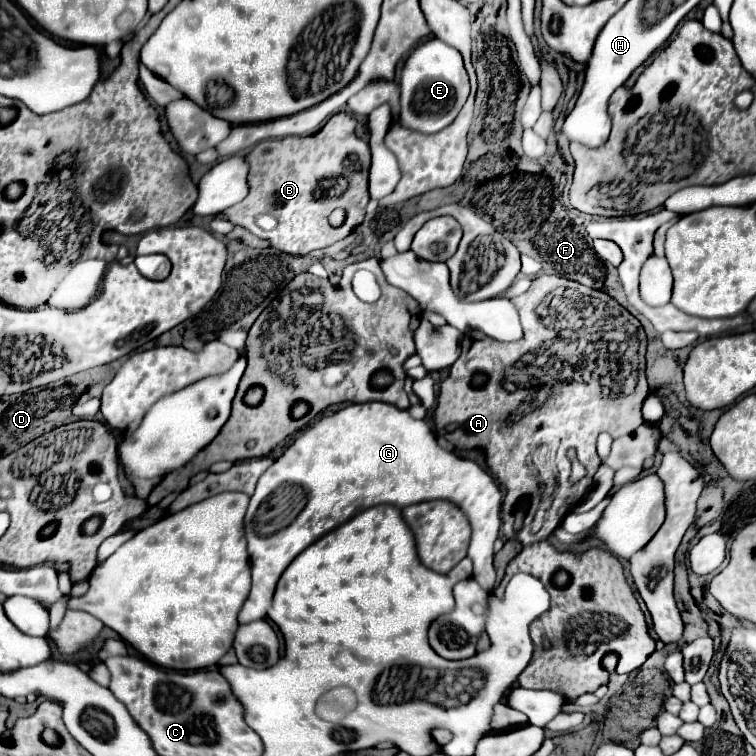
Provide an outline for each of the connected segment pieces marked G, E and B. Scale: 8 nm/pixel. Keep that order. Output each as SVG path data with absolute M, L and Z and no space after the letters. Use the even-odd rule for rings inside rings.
M365 402L365 404L349 404L341 408L333 416L317 420L313 426L301 432L301 436L277 458L259 478L255 494L251 496L249 510L245 516L245 532L249 542L251 556L251 594L239 612L239 624L247 624L251 620L261 620L267 616L271 606L277 580L283 570L293 562L297 554L301 554L315 540L335 530L337 526L351 520L355 514L377 506L377 504L393 504L397 508L405 508L425 500L451 500L457 504L469 518L473 536L469 544L469 558L473 560L473 578L487 590L493 590L495 570L493 570L493 544L501 530L501 492L493 478L479 468L471 460L463 460L453 452L443 450L433 430L425 420L415 420L407 410L399 410L393 404L385 402Z
M437 38L415 46L401 70L401 110L403 126L417 132L439 132L451 124L469 96L469 78L461 54Z
M339 112L339 114L335 114L335 116L331 116L331 118L329 118L329 122L327 122L327 124L325 124L325 126L323 126L323 128L321 128L321 130L319 130L319 132L317 132L317 134L313 134L313 136L289 136L289 138L279 138L279 140L265 140L265 142L259 142L259 144L257 144L257 146L255 146L255 148L253 148L253 150L251 150L251 152L249 152L249 154L247 154L247 156L245 156L245 158L247 158L247 162L249 162L249 168L251 168L251 170L249 170L249 178L247 178L247 180L249 180L249 194L247 194L247 198L245 198L245 200L243 200L243 202L239 202L239 204L235 204L235 206L233 206L233 208L229 208L229 210L225 210L225 212L223 212L223 214L225 214L225 218L229 218L229 220L231 220L231 222L233 222L233 224L237 224L237 226L243 226L243 228L247 228L247 230L249 230L249 232L251 232L251 234L255 234L255 236L259 236L259 238L265 238L265 240L269 240L269 242L271 242L271 246L273 246L273 248L275 248L275 250L281 250L281 252L287 252L287 254L297 254L297 256L303 256L303 254L309 254L309 252L311 252L311 250L317 250L317 248L325 248L325 246L331 246L331 244L333 244L333 242L337 242L337 240L341 240L341 238L345 238L345 236L347 236L347 234L349 234L349 232L351 232L351 230L353 230L353 228L355 228L355 226L357 226L357 224L361 224L361 222L363 222L363 216L365 216L365 208L367 208L367 202L369 202L369 190L367 190L367 176L369 176L369 162L371 162L371 154L369 154L369 152L367 152L367 150L369 150L369 148L367 148L367 144L365 144L365 142L363 142L363 140L359 140L359 138L357 138L357 136L355 136L355 118L353 118L353 116L349 116L349 114L347 114L347 112ZM347 194L349 194L349 196L351 196L351 200L349 200L349 204L347 204L347 200L345 200L345 198L347 198ZM335 208L343 208L343 210L345 210L345 212L347 212L347 218L345 218L345 222L343 222L343 224L341 224L341 226L339 226L339 228L331 228L331 226L329 226L329 222L327 222L327 218L329 218L329 214L331 214L331 212L333 212L333 210L335 210ZM259 214L266 214L266 215L262 215L262 216L260 216L260 217L259 217L259 218L258 218L258 219L257 219L257 225L258 225L258 226L259 226L259 227L260 227L260 228L262 228L262 229L264 229L264 230L271 230L271 229L273 229L273 228L275 228L275 227L276 227L276 226L277 226L277 228L275 228L275 230L271 230L271 232L263 232L263 230L259 230L259 228L257 228L257 226L255 226L255 216L259 216Z

